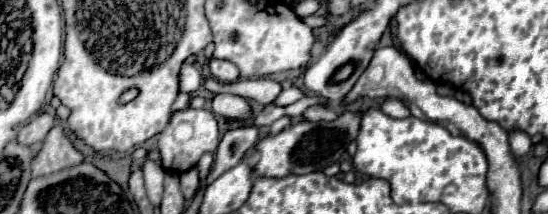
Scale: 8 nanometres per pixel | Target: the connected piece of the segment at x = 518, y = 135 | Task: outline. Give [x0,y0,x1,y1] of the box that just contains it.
[510,131,532,157]

